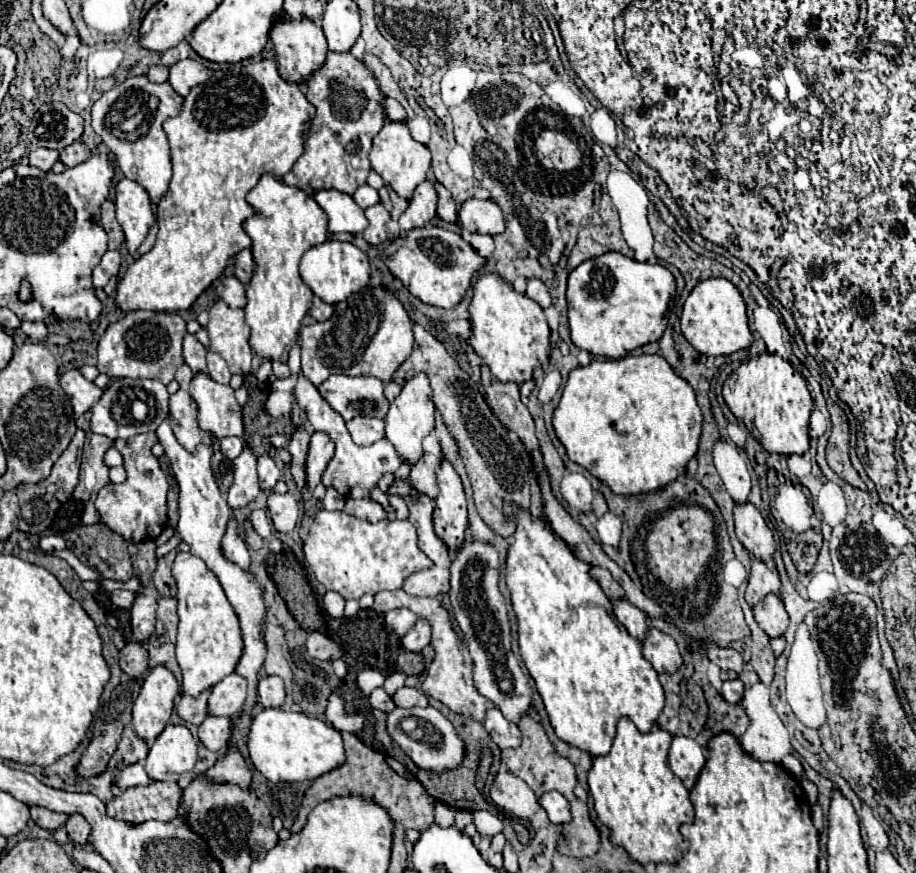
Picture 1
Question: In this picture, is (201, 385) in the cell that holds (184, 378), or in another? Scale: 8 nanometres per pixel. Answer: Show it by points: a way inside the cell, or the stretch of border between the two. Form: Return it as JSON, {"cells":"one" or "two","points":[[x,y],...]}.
{"cells":"two","points":[[193,376],[190,383],[190,395],[192,395],[192,399],[196,403],[196,409],[198,409],[198,425],[202,431],[217,437],[219,440]]}

